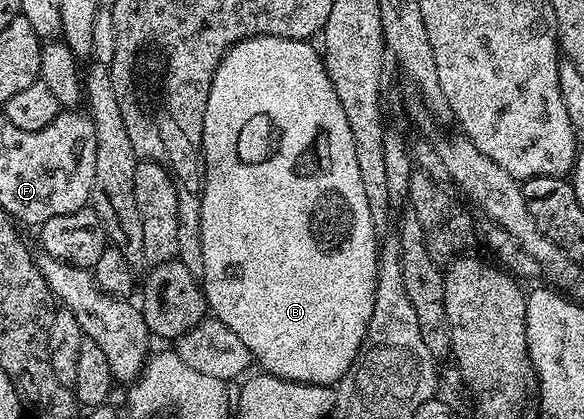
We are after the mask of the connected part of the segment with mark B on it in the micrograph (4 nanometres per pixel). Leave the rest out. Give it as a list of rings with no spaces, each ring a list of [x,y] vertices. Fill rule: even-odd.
[[[260,34],[231,46],[218,64],[218,72],[214,72],[210,96],[206,100],[206,116],[202,120],[202,289],[209,311],[226,324],[230,332],[237,334],[238,340],[246,344],[253,359],[261,362],[267,373],[291,382],[332,386],[339,383],[350,364],[354,364],[370,324],[370,312],[374,312],[378,236],[374,232],[374,220],[370,220],[370,204],[366,204],[366,191],[362,189],[358,173],[358,156],[354,152],[354,135],[350,133],[346,112],[342,112],[342,100],[338,100],[338,92],[334,92],[321,51],[312,45],[308,40]]]

